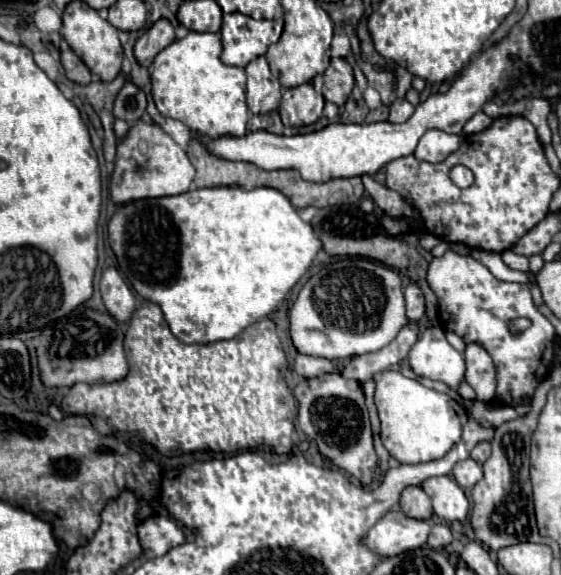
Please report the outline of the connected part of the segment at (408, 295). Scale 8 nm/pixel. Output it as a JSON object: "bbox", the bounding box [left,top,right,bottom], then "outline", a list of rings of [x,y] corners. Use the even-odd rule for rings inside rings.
{"bbox":[405,283,425,321],"outline":[[[409,283],[405,289],[405,303],[407,303],[407,317],[413,321],[421,321],[425,315],[425,299],[423,293],[415,283]]]}

